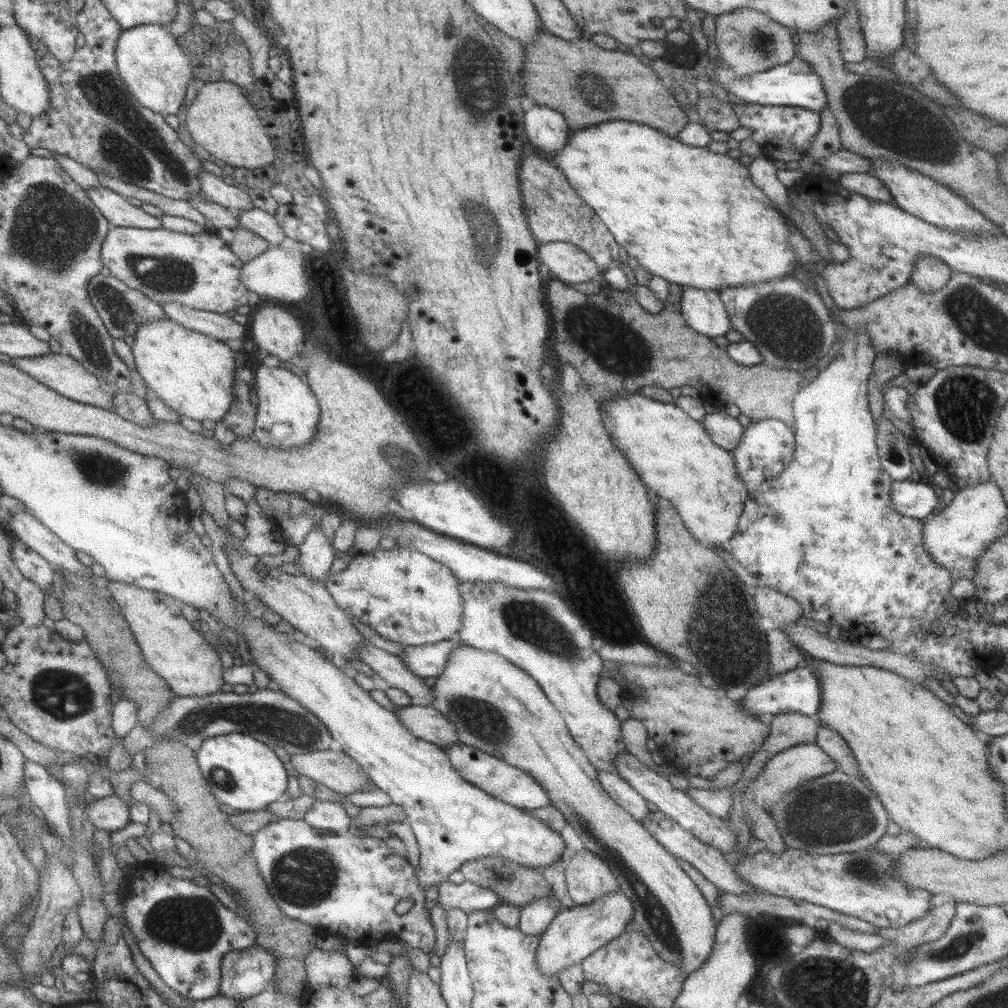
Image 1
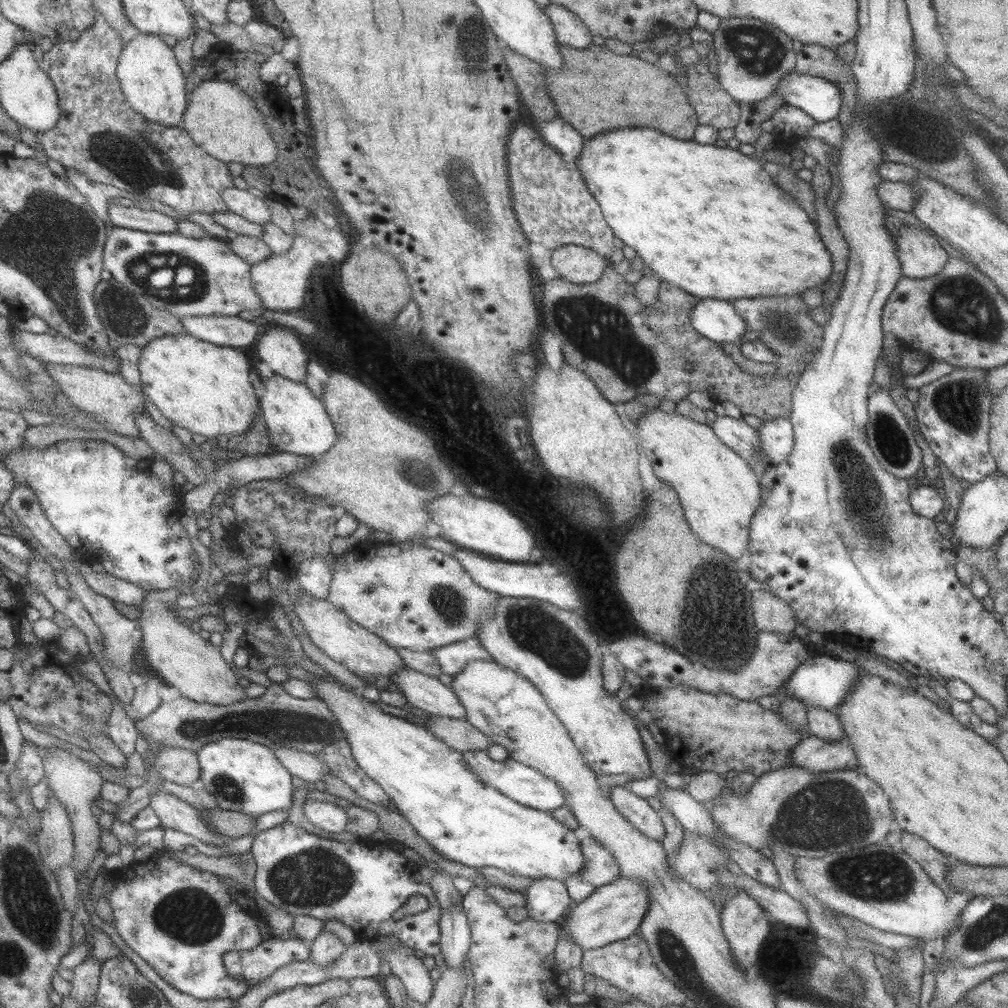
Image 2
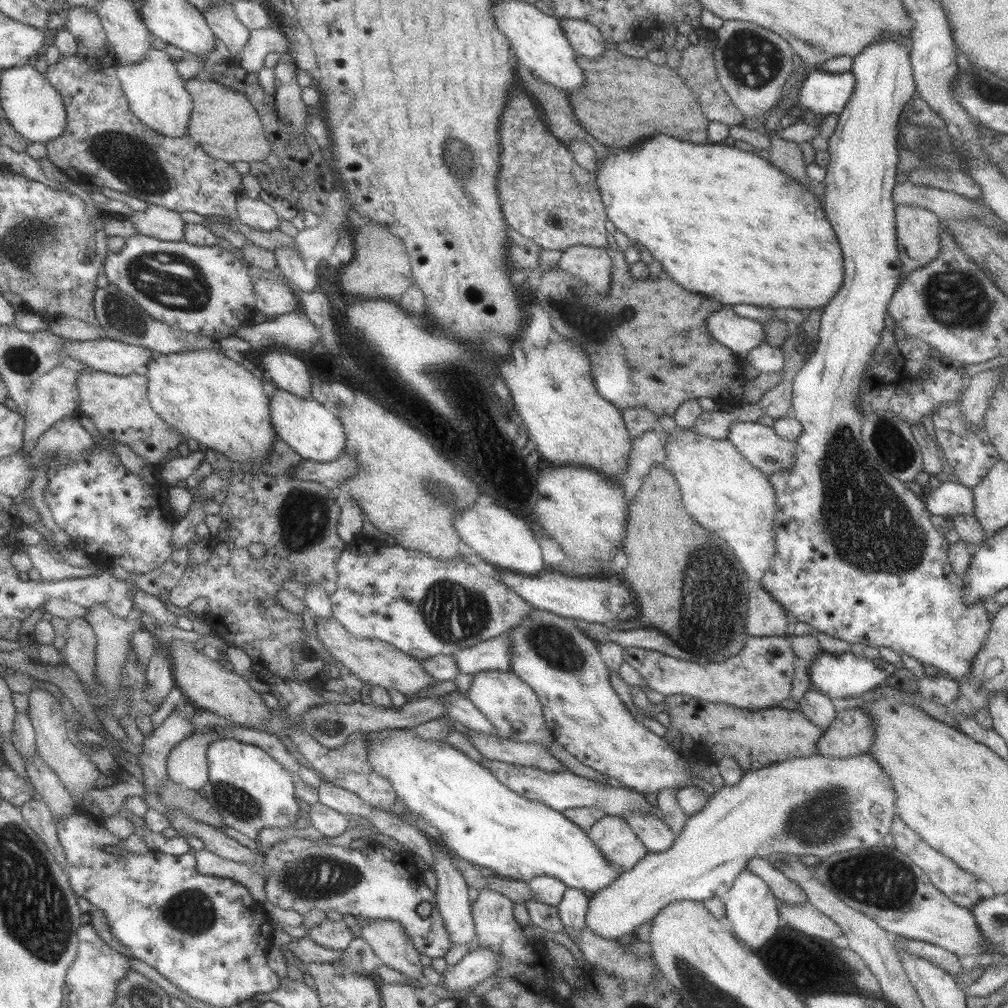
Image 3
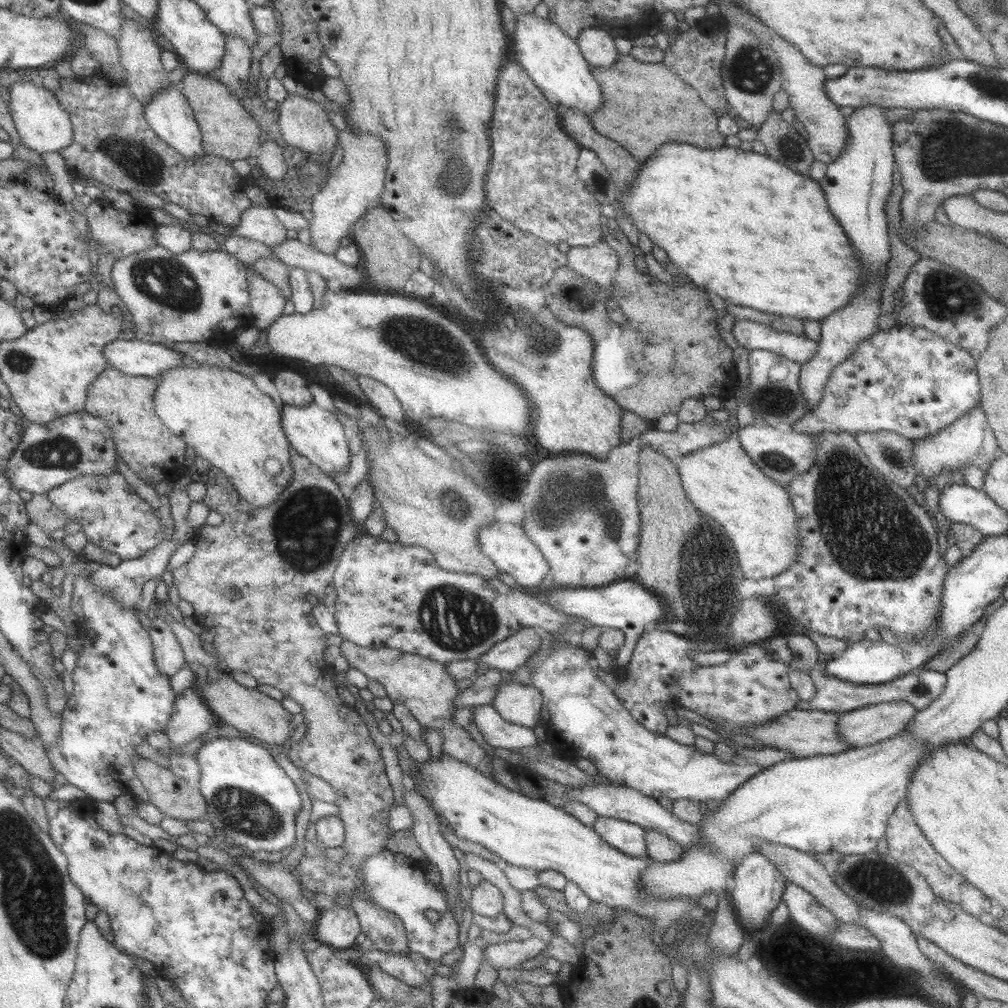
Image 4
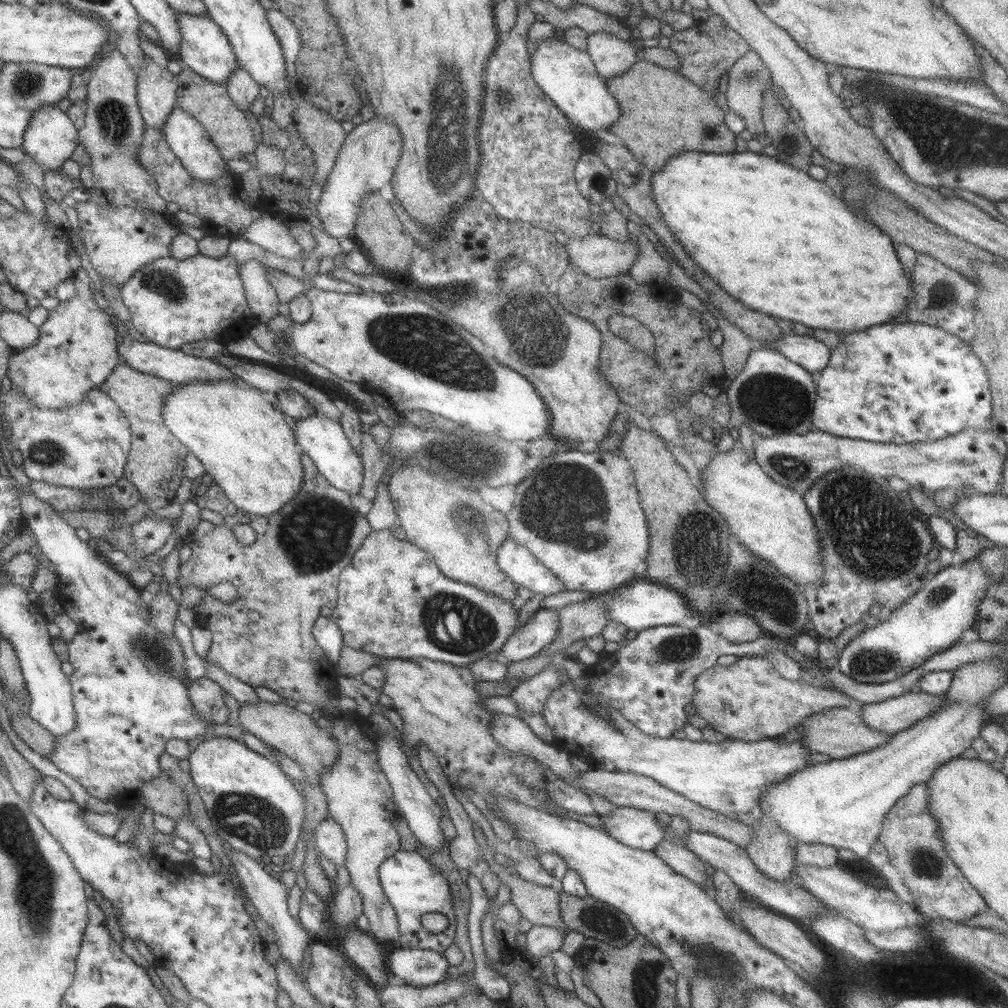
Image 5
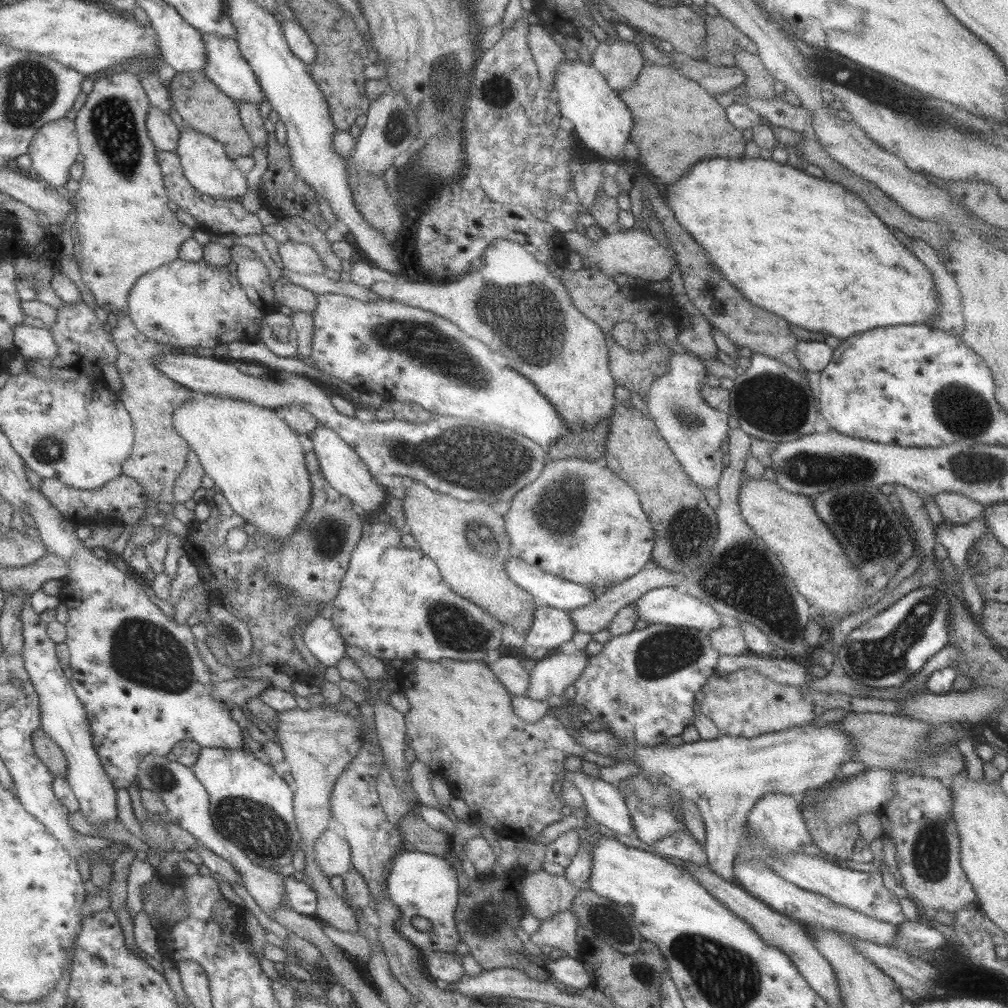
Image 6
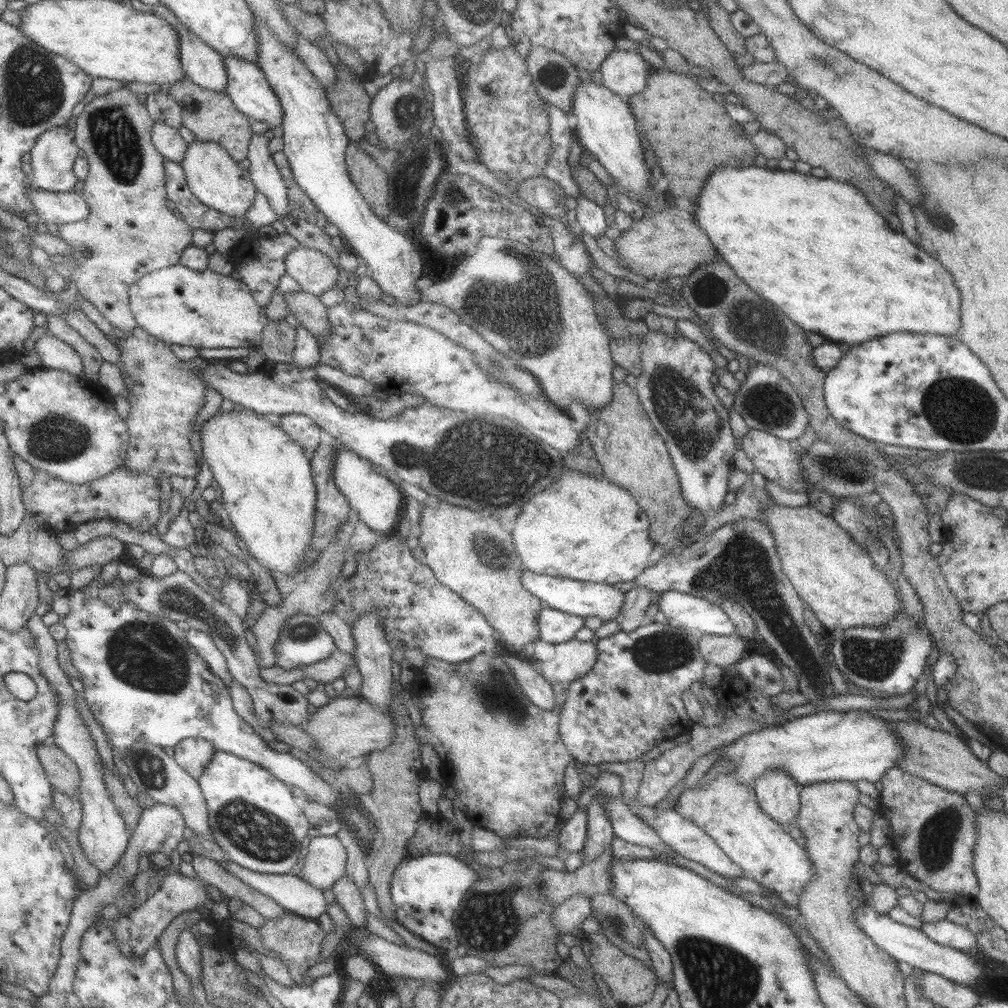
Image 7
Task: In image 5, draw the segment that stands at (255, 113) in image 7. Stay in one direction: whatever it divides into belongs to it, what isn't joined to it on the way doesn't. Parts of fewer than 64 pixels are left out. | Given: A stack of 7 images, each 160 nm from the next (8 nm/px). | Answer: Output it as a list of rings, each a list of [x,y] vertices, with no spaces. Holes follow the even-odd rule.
[[[175,11],[175,18],[181,33],[181,40],[176,50],[177,58],[204,79],[220,85],[224,84],[239,64],[221,29],[205,13],[196,15]]]

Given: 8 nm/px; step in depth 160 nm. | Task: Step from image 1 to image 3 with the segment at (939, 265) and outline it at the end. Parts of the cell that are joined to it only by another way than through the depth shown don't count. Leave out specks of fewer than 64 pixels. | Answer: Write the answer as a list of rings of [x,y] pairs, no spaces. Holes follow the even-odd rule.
[[[901,204],[894,208],[894,219],[900,273],[907,276],[939,255],[940,218],[923,207]]]

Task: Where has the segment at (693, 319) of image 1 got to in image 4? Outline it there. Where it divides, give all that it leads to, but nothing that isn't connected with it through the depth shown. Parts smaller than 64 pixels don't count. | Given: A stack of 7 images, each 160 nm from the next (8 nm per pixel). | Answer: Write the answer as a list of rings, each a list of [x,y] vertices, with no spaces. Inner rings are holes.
[[[736,319],[730,334],[739,346],[750,350],[761,349],[780,354],[797,364],[807,362],[816,351],[817,343],[803,334],[775,331],[769,324],[748,319]]]

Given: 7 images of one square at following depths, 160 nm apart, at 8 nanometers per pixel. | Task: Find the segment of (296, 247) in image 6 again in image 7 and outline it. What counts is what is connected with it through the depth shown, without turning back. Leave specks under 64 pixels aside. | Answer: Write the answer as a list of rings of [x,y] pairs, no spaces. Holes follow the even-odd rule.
[[[293,248],[284,260],[285,273],[296,281],[303,292],[319,297],[336,284],[337,267],[317,250]]]

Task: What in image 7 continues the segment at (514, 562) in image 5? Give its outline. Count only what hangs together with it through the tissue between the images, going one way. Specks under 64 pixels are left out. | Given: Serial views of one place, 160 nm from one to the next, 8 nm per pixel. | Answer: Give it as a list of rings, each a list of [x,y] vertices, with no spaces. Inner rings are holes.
[[[523,568],[519,575],[523,588],[536,596],[544,606],[553,609],[559,609],[570,615],[580,616],[584,619],[586,616],[594,616],[601,620],[611,620],[619,614],[622,605],[623,594],[619,589],[615,589],[611,584],[597,584],[593,582],[579,582],[567,577],[554,577],[546,574],[535,574]]]

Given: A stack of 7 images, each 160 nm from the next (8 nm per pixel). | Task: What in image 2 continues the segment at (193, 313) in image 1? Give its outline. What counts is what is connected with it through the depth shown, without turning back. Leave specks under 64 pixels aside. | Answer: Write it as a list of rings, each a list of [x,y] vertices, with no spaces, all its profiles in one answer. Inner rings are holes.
[[[183,316],[180,320],[184,332],[193,335],[199,340],[210,342],[219,346],[236,347],[238,349],[246,348],[256,342],[255,338],[260,335],[264,325],[257,326],[252,322],[241,320],[237,316]]]

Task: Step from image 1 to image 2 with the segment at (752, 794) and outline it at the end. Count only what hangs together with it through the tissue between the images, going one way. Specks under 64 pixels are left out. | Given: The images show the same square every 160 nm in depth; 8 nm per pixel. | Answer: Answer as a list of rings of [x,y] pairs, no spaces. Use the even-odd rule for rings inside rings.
[[[813,735],[803,737],[791,750],[790,758],[789,765],[813,773],[847,771],[858,766],[857,757],[845,736],[837,743],[823,742]]]

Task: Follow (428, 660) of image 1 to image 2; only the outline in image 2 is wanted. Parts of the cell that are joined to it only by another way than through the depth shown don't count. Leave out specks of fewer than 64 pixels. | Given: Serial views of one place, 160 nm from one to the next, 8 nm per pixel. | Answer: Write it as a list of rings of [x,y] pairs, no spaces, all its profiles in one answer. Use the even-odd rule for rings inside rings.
[[[474,636],[431,649],[430,653],[439,663],[440,673],[451,676],[458,673],[463,668],[463,665],[470,660],[493,661]]]

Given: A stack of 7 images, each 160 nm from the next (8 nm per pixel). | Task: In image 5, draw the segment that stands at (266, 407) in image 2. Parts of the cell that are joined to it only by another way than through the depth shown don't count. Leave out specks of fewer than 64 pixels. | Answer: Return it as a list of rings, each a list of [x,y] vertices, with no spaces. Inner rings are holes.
[[[313,414],[296,420],[292,431],[297,446],[312,460],[319,474],[332,487],[349,494],[358,494],[362,483],[362,460],[349,444],[339,421]]]

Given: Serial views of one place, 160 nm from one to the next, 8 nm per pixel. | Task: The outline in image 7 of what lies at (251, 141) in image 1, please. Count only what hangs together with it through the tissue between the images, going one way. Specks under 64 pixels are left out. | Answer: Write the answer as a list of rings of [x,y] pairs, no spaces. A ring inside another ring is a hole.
[[[186,77],[171,83],[166,87],[166,91],[179,105],[182,126],[193,132],[195,140],[211,141],[219,144],[235,161],[246,158],[248,142],[252,135],[249,127],[251,120],[233,106],[224,92],[201,88]]]

